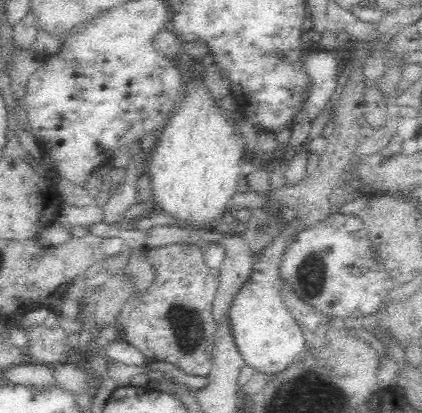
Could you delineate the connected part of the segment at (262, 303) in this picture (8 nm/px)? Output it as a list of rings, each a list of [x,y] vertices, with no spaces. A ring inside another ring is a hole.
[[[290,217],[290,225],[287,227],[285,235],[275,239],[277,243],[253,268],[249,281],[243,285],[229,309],[231,324],[233,324],[232,332],[237,347],[244,357],[245,363],[255,369],[259,379],[289,367],[293,363],[293,359],[302,356],[307,349],[304,330],[287,309],[279,292],[272,287],[275,274],[279,273],[279,264],[284,257],[286,235],[293,231],[299,231],[299,225],[294,217]]]

